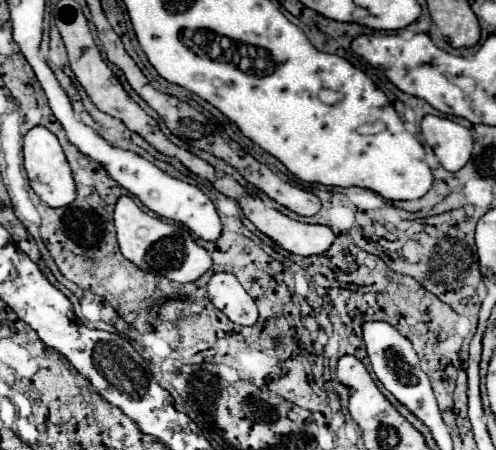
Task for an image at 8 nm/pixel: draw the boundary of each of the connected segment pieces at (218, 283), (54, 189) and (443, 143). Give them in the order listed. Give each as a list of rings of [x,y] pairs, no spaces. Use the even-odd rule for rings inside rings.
[[[216,273],[208,281],[208,299],[236,325],[254,325],[258,307],[232,273]]]
[[[32,127],[24,135],[24,167],[30,179],[30,187],[38,193],[38,197],[50,207],[66,207],[76,199],[76,185],[72,179],[72,171],[60,147],[60,141],[46,127]]]
[[[426,115],[422,119],[422,135],[444,169],[458,171],[470,161],[474,141],[470,129],[464,125],[446,117]]]

